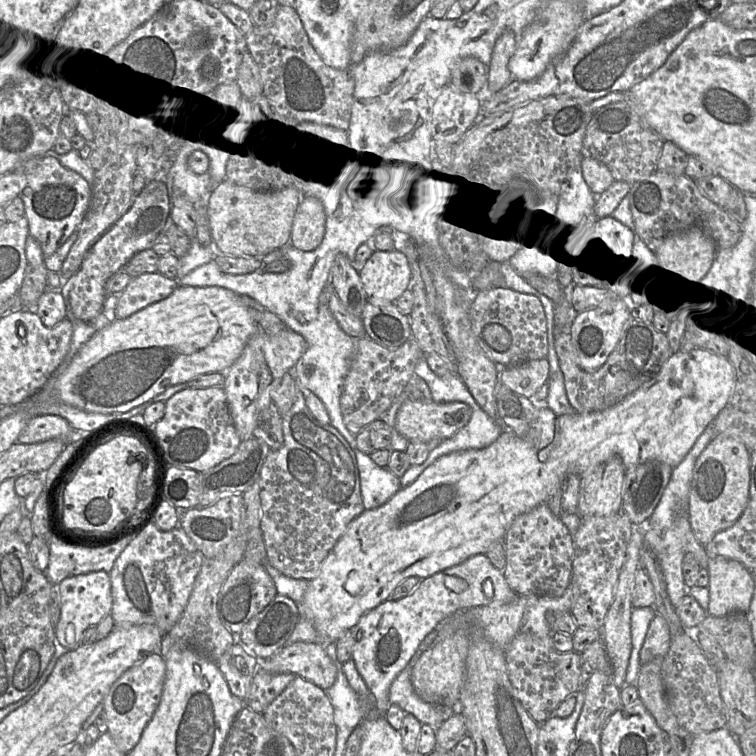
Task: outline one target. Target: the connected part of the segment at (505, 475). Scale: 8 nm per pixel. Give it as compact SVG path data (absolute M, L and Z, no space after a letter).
M699 348L688 352L679 351L673 353L670 359L663 365L662 369L652 379L620 403L610 408L590 413L557 415L545 405L538 405L537 418L531 424L525 436L520 437L508 430L504 430L497 440L486 448L457 451L438 458L412 484L407 487L402 487L382 506L365 510L349 524L345 533L337 541L322 563L318 576L310 581L302 603L298 604L300 605L300 619L304 617L314 625L320 635L320 642L324 645L336 642L344 634L349 632L365 613L390 599L391 594L397 586L407 578L418 577L422 580L445 569L454 567L474 555L485 554L491 544L498 540L504 540L507 530L517 516L535 508L541 503L545 503L548 497L552 496L560 485L562 488L562 482L567 474L577 474L581 478L581 474L586 470L612 457L620 458L626 469L629 466L634 466L647 460L659 460L669 464L673 468L676 467L689 453L708 425L728 405L737 381L736 367L724 354L711 348Z

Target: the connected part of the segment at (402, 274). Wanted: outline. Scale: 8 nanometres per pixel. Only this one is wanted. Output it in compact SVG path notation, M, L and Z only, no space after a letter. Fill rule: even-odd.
M374 250L360 269L368 302L394 303L410 287L411 266L407 256L397 250Z

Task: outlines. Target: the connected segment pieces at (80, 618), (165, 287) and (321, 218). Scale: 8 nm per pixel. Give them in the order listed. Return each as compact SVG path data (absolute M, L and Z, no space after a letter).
M105 571L89 572L64 579L59 584L60 618L55 626L57 642L68 650L81 645L84 631L90 626L97 626L109 613L113 605L111 579Z
M158 272L132 278L119 294L115 318L125 319L151 304L164 300L179 285L178 279L168 278Z
M308 193L302 198L295 213L291 244L303 251L316 249L325 234L325 207L319 193Z

